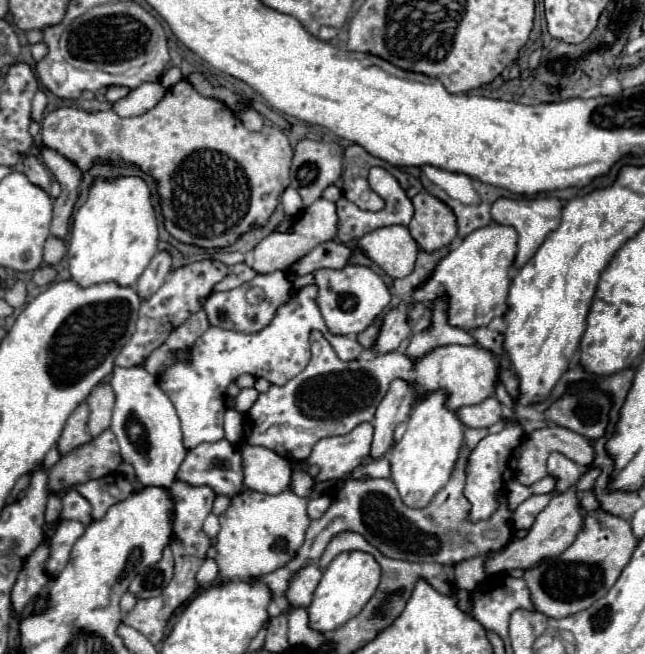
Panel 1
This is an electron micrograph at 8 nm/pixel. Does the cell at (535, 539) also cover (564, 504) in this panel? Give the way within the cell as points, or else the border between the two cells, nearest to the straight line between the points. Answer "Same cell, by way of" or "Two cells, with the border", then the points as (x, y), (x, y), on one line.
Same cell, by way of (554, 523)

